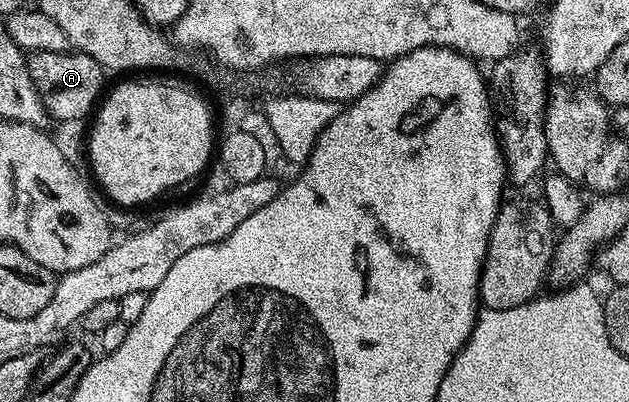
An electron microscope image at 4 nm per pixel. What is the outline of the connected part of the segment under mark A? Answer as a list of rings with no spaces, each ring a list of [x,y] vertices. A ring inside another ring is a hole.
[[[37,52],[27,59],[29,76],[48,115],[59,122],[75,122],[96,109],[103,90],[105,71],[93,56],[78,52]],[[100,93],[100,94],[99,94]],[[96,101],[96,102],[95,102]]]

